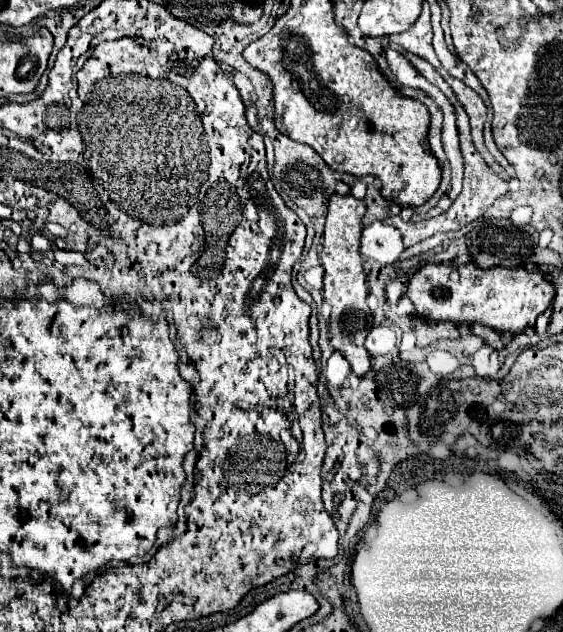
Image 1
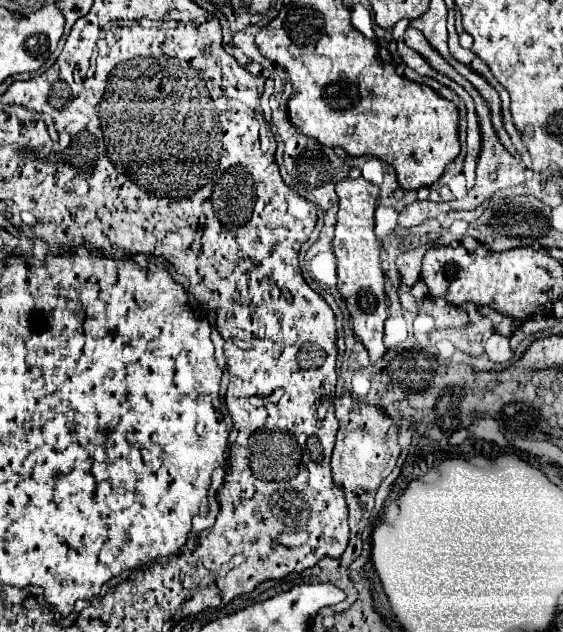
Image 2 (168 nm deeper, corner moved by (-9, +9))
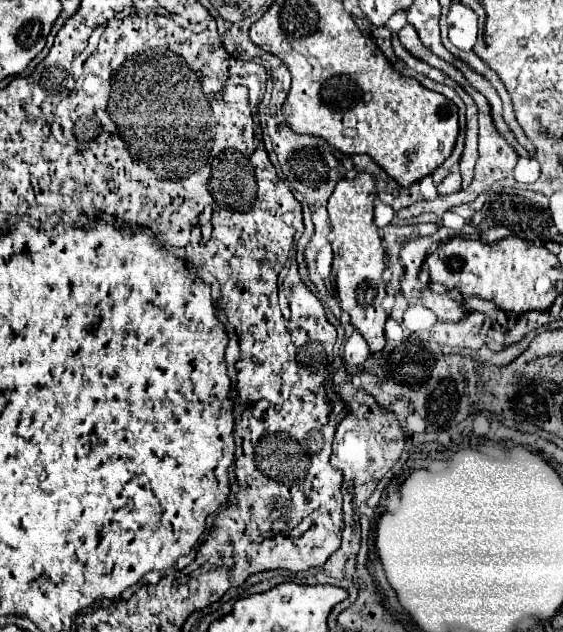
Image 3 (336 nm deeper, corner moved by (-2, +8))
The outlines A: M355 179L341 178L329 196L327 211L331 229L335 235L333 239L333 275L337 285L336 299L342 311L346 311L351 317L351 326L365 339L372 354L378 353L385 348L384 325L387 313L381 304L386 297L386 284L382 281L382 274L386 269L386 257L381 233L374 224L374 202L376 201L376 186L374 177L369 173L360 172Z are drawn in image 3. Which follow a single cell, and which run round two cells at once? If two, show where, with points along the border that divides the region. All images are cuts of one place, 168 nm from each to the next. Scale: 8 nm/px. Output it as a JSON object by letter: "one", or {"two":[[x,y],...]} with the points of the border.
{"A":"one"}

